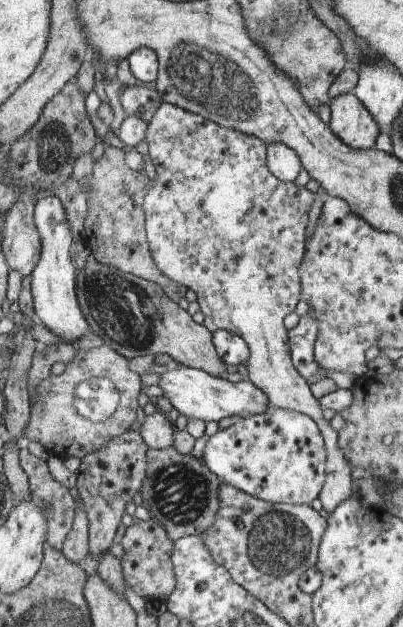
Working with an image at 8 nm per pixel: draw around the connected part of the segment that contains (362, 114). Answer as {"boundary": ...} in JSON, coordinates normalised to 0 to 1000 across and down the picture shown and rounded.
{"boundary":[[[878,145],[844,152],[819,166],[824,207],[881,238],[928,238],[950,211],[931,185]]]}

